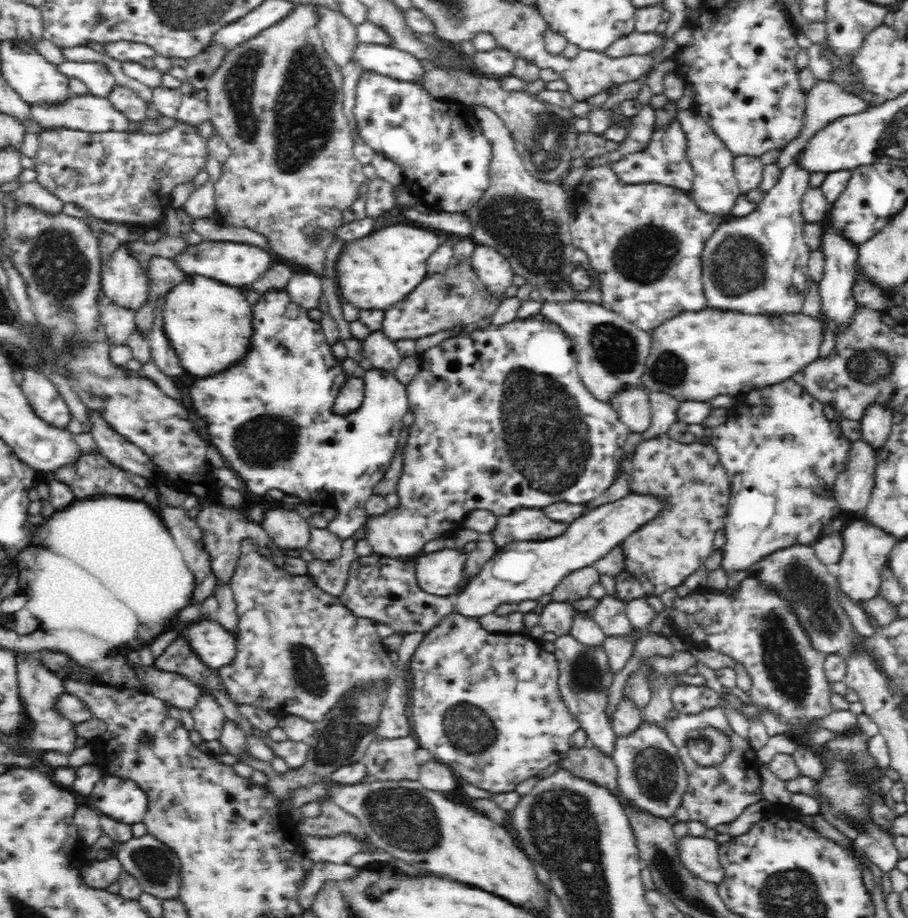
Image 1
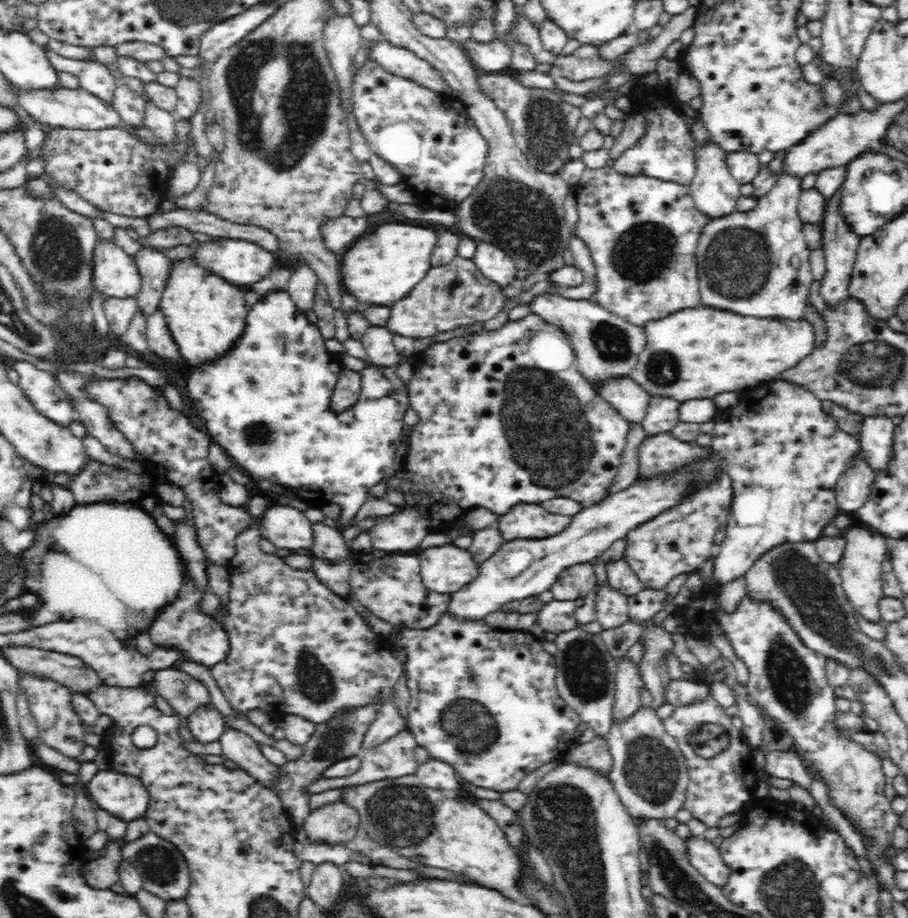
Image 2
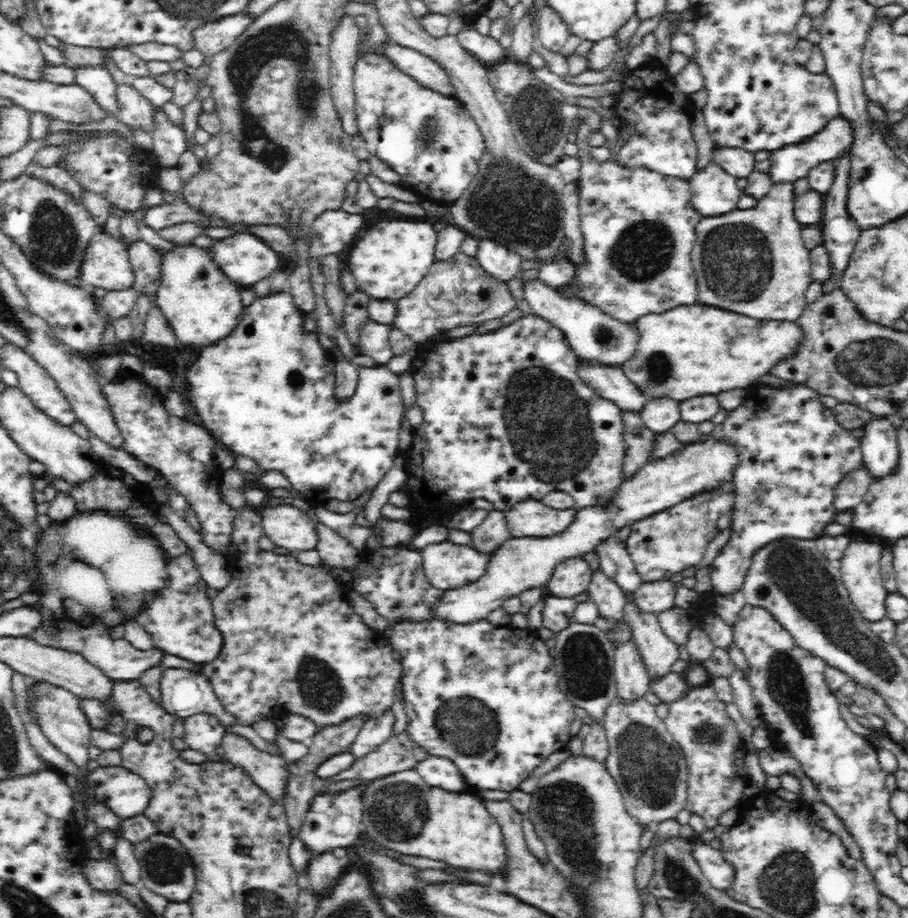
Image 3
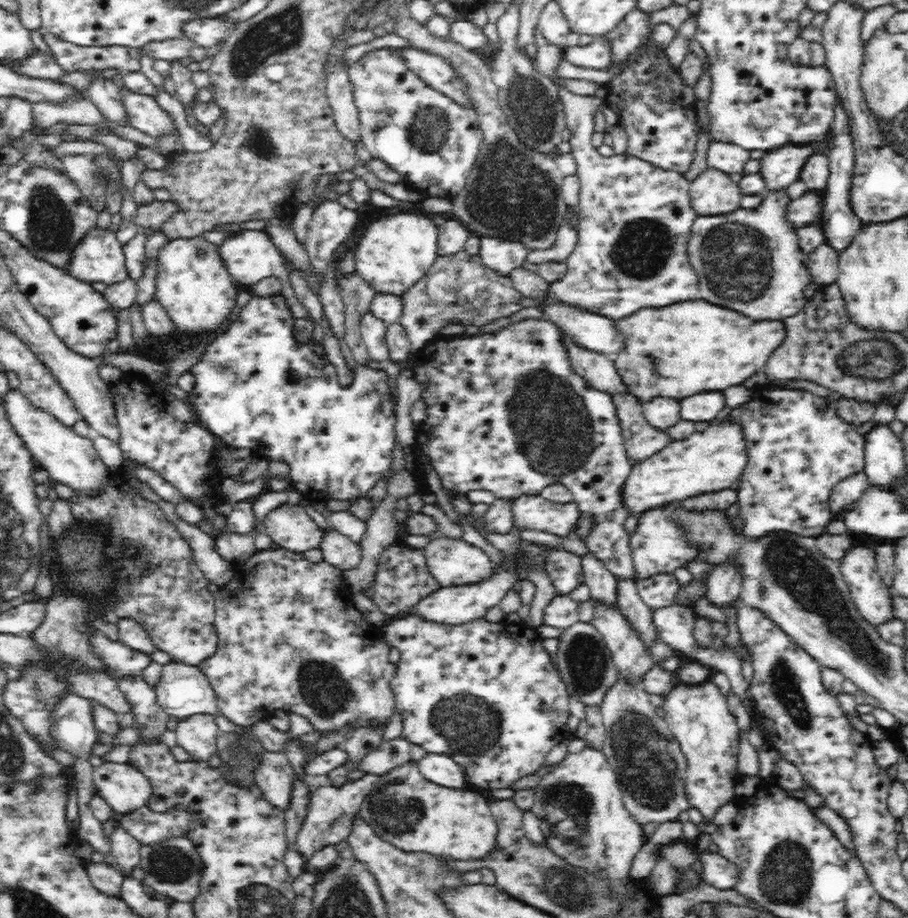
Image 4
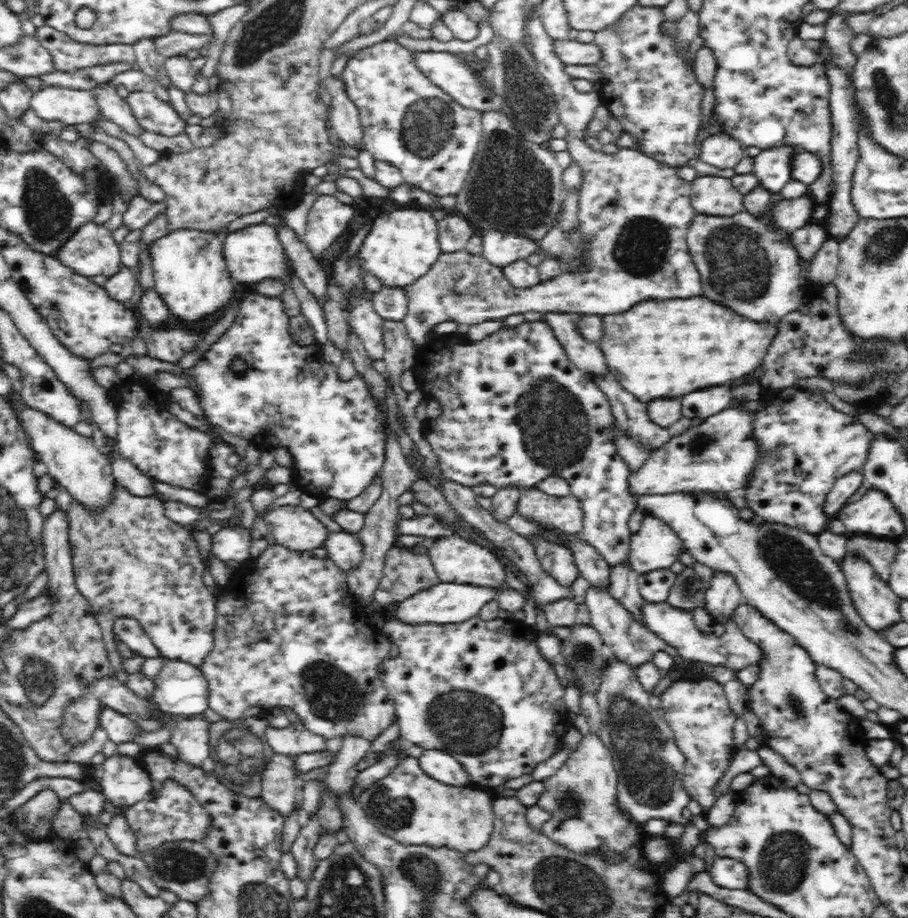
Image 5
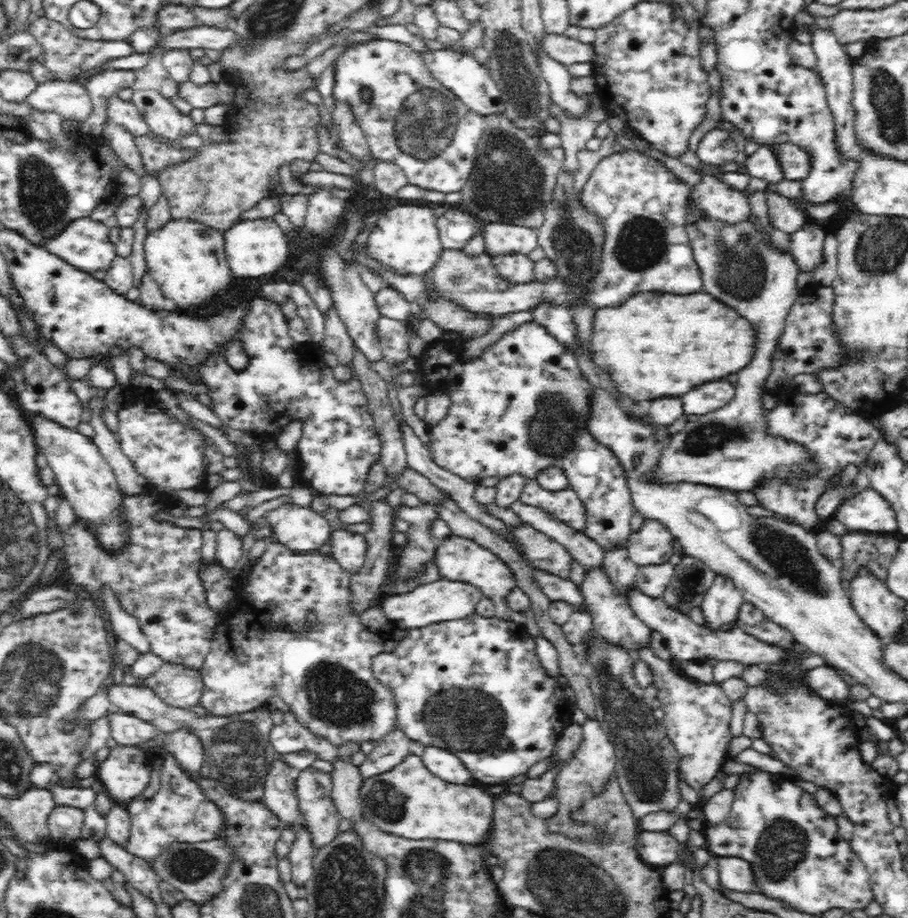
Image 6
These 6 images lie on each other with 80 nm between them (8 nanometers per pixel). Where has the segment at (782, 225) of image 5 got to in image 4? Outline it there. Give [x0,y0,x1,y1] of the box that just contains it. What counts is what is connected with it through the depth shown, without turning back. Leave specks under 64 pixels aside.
[784,191,823,228]

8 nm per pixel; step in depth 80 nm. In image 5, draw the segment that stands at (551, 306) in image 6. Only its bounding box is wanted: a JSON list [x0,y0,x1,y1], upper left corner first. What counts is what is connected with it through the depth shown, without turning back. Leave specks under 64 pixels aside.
[542,312,608,375]

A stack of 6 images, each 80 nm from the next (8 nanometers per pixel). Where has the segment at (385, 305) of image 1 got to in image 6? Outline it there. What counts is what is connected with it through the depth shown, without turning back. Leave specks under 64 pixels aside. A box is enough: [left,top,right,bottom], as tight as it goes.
[365,206,443,273]

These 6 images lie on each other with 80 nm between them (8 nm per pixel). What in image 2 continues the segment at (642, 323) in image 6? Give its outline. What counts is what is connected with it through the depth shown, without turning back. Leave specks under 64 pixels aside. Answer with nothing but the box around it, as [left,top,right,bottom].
[629,306,815,402]

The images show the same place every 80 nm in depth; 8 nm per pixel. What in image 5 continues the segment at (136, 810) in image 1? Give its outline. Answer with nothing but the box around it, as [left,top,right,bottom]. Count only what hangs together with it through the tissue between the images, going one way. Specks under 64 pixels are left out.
[90,753,154,811]

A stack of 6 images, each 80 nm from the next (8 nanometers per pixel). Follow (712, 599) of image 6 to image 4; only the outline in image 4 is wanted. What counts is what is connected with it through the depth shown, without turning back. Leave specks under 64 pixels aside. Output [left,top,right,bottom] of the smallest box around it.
[706,567,742,608]

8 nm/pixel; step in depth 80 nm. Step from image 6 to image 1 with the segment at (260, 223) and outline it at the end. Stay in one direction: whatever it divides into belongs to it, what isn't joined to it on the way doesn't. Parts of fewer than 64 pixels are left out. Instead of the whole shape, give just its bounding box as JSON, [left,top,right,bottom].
[172,240,274,290]

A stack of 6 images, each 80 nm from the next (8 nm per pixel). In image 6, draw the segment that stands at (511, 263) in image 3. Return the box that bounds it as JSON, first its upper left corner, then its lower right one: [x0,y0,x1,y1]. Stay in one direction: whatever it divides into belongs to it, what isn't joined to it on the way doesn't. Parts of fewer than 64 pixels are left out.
[483,221,539,254]

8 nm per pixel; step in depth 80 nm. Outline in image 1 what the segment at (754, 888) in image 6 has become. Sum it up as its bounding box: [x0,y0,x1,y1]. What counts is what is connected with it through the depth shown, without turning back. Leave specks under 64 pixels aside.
[680,835,726,885]

